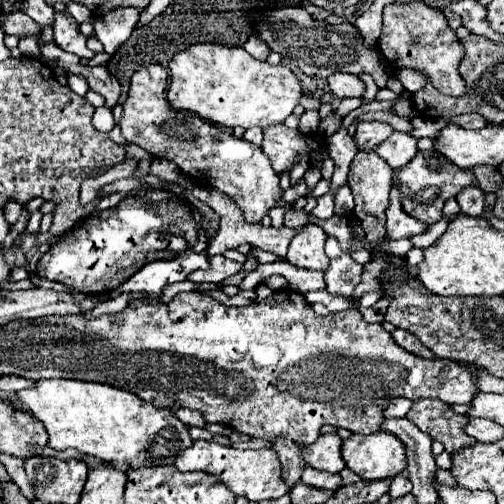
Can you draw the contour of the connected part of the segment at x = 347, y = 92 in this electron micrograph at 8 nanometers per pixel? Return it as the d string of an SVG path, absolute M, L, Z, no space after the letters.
M333 73L329 79L329 89L337 99L345 97L361 97L365 91L363 81L351 73Z

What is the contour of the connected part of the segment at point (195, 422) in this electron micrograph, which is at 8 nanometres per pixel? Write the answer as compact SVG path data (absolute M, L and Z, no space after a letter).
M182 407L177 410L177 417L185 425L193 425L193 427L205 427L205 421L203 421L203 415L201 415L199 411Z

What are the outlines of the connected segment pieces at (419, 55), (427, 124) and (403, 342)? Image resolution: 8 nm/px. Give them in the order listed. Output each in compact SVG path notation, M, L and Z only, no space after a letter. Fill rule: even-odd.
M419 1L409 5L387 5L383 9L383 33L379 37L377 49L395 71L403 67L415 69L423 73L429 83L433 83L433 87L443 95L467 95L467 87L457 71L461 55L465 55L465 51L461 51L461 41L439 9L431 9L429 5Z
M415 115L411 119L411 137L415 139L421 139L421 137L435 137L437 131L441 131L441 127L447 125L447 121L435 121L435 119L425 119L425 117L419 117Z
M395 329L391 335L393 335L393 341L397 345L401 345L405 351L409 351L413 355L419 355L419 357L425 357L425 359L435 359L435 355L413 333L409 333L405 329Z

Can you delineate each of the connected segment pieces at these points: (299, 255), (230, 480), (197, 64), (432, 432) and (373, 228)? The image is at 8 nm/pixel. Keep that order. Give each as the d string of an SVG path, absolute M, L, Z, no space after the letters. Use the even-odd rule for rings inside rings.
M305 225L291 241L287 251L287 261L295 267L309 271L325 271L329 267L329 257L325 255L327 235L317 225Z
M195 441L187 451L183 451L175 459L175 467L179 471L203 471L209 475L219 477L235 495L243 495L249 501L263 501L263 499L277 499L289 493L289 487L281 479L281 463L273 449L259 449L259 451L241 451L235 447L225 447L213 441Z
M199 43L191 45L189 49L177 53L169 63L169 91L167 99L173 109L183 109L197 113L199 117L223 125L223 127L269 127L273 123L283 123L299 105L301 99L301 85L295 73L279 63L279 65L269 65L267 61L257 61L253 59L243 47L227 47L227 45L217 45L217 43Z
M419 399L413 403L407 419L411 423L417 423L417 427L433 441L443 443L447 453L455 453L475 443L475 439L461 431L469 417L457 415L447 403L441 403L439 399Z
M357 153L353 163L351 163L351 171L349 171L349 187L353 191L355 197L355 209L353 213L359 217L365 233L367 233L367 241L371 243L379 243L387 239L387 229L385 229L385 211L389 207L389 191L393 185L393 169L387 167L387 163L383 159L379 159L379 155L375 153Z

